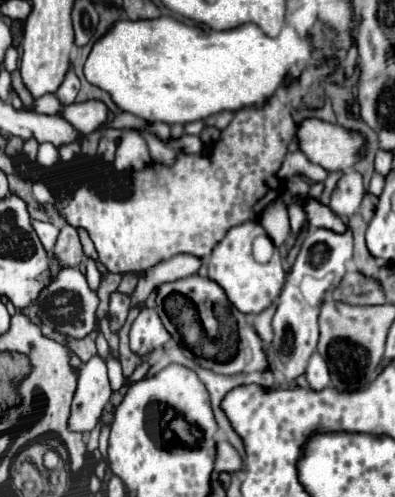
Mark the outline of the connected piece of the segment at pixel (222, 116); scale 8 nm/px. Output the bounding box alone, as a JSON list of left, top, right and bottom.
[204,111,232,129]

